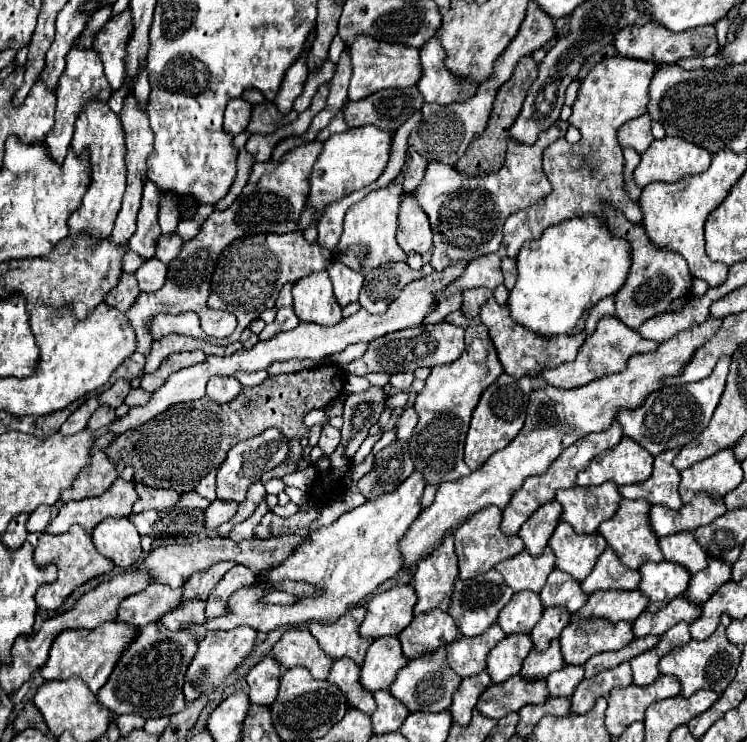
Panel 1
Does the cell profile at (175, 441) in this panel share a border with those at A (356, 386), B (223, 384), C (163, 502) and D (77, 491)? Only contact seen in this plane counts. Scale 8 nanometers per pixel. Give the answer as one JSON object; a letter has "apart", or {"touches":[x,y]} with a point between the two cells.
{"A":{"touches":[343,384]},"B":{"touches":[224,402]},"C":{"touches":[157,487]},"D":{"touches":[107,455]}}

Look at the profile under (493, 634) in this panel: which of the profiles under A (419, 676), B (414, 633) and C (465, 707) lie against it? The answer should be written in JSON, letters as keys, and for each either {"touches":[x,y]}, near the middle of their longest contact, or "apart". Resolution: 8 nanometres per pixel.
{"A":{"touches":[450,665]},"B":{"touches":[452,640]},"C":{"touches":[473,675]}}

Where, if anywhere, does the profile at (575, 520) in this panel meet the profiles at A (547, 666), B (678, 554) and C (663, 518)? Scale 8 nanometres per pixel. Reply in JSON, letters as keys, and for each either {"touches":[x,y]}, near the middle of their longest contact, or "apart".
{"A":"apart","B":"apart","C":"apart"}

